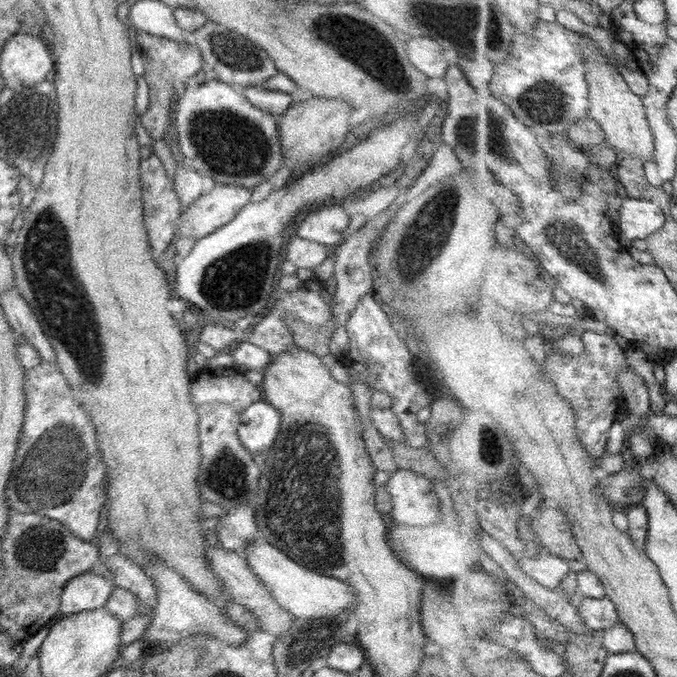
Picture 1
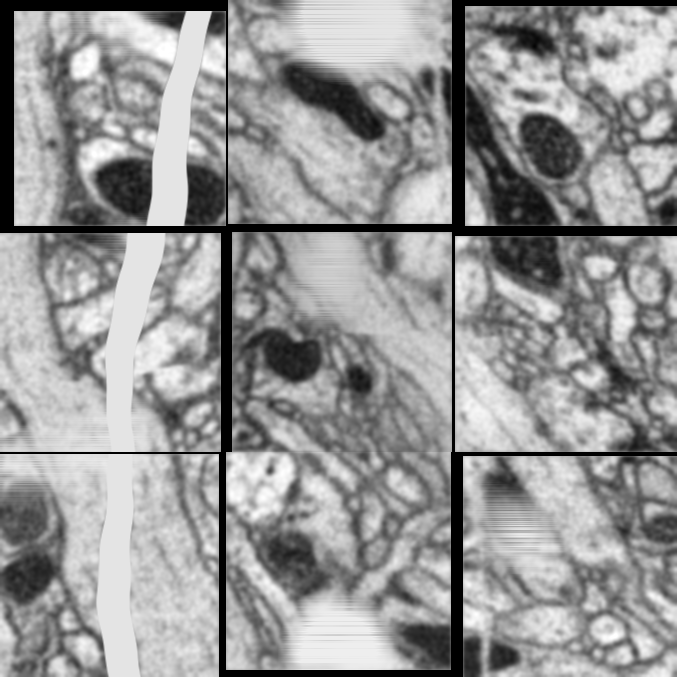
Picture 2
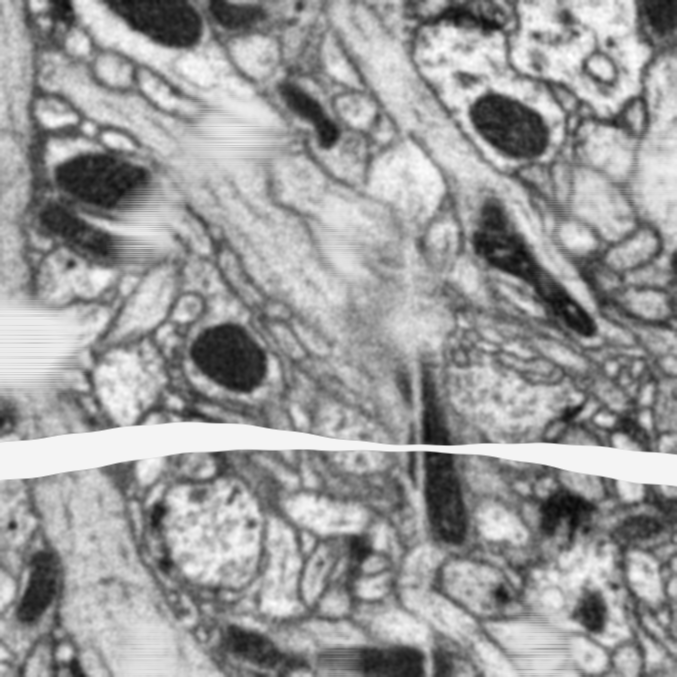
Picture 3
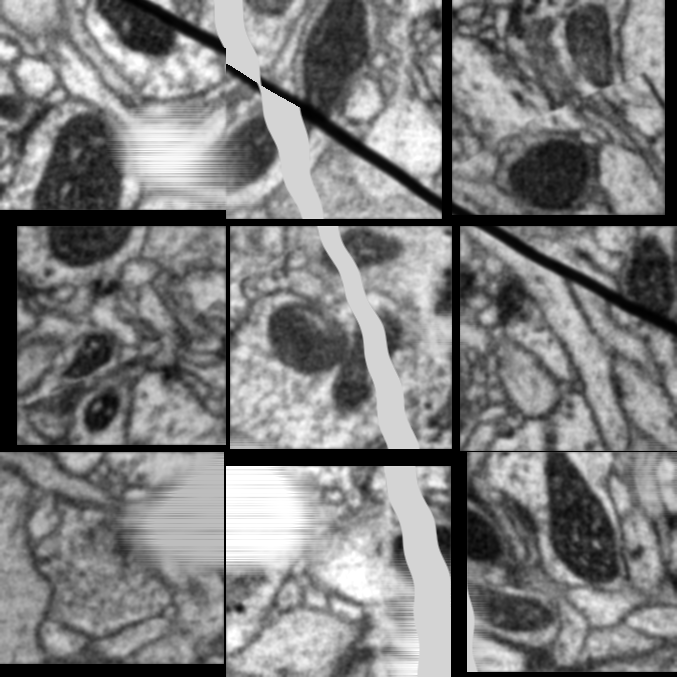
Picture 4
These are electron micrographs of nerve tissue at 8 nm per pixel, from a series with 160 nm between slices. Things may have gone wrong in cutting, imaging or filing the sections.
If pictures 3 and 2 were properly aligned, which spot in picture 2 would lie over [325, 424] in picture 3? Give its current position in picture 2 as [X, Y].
[373, 416]

